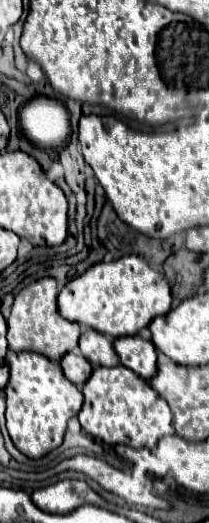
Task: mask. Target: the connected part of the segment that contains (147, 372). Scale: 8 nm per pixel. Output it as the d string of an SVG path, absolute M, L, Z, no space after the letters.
M119 337L115 339L115 351L121 359L121 363L129 369L133 369L141 379L151 379L157 375L157 349L151 341L145 341L141 337Z

